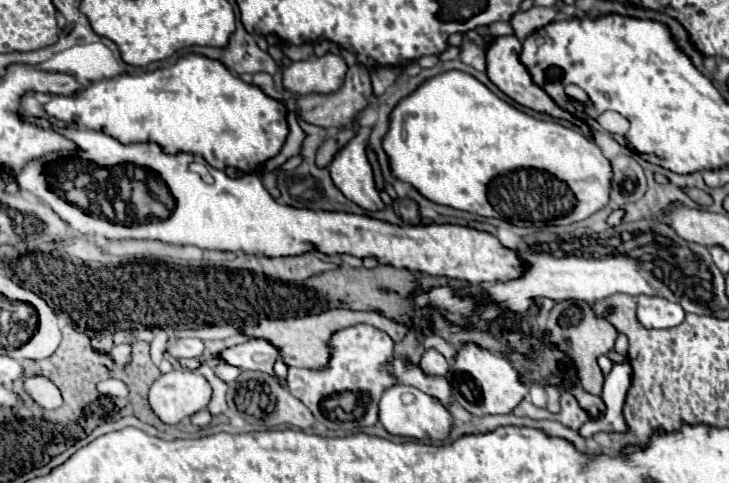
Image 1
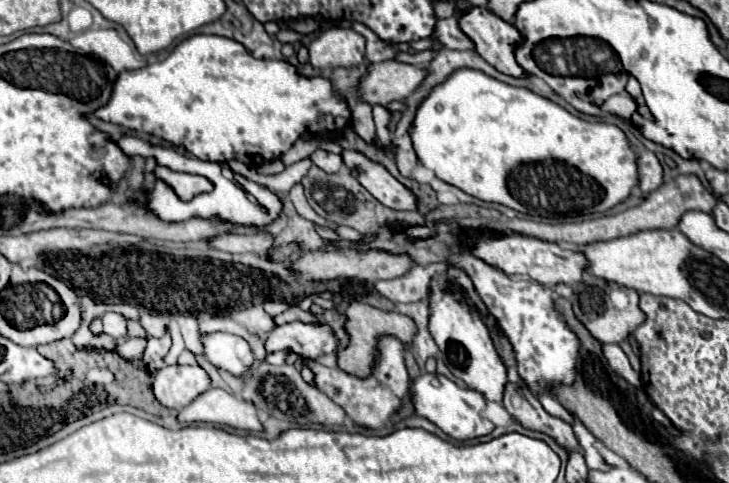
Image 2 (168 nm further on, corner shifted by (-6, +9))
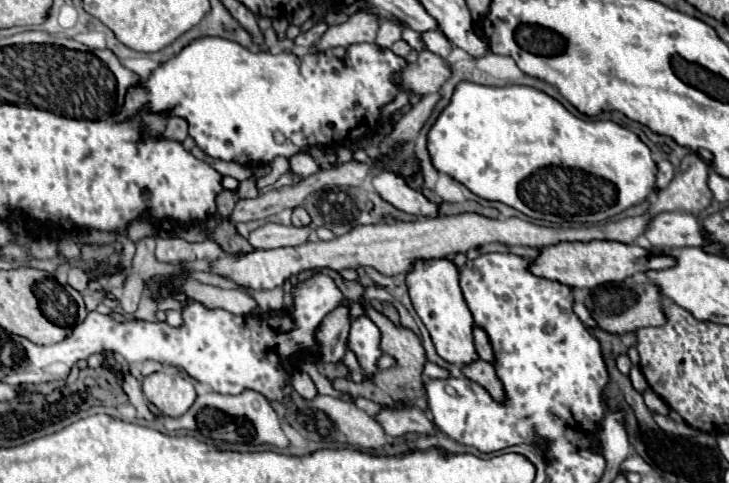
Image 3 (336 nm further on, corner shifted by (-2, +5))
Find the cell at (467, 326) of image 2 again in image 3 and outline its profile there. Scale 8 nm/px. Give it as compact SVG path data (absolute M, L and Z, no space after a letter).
M431 259L431 261L417 261L413 271L407 273L407 287L411 295L411 303L427 327L437 353L453 365L471 365L479 359L473 341L473 327L475 321L471 311L463 299L459 287L459 271L447 259Z

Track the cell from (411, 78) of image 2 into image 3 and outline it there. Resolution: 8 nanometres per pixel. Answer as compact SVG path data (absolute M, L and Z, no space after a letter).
M425 49L419 53L417 61L411 63L411 67L405 67L393 81L401 87L401 91L427 95L427 93L437 93L449 75L451 73L443 63L443 59Z

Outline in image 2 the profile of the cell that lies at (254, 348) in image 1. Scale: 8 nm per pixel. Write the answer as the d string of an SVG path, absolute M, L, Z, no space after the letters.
M285 323L281 327L273 327L269 337L265 339L267 353L291 349L293 353L307 359L317 359L321 355L335 353L337 347L339 339L327 323Z

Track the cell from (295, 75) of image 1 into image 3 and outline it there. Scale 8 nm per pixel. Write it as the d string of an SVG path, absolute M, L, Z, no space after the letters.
M359 11L349 17L347 23L333 25L327 33L319 39L317 45L309 49L309 53L329 51L333 47L349 47L353 43L373 43L377 33L377 19L365 11Z

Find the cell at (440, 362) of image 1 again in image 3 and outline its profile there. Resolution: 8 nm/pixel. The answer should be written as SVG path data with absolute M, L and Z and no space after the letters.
M426 362L423 374L429 379L447 379L450 377L446 369L441 369L441 367L437 367L437 365L433 365L431 362Z

